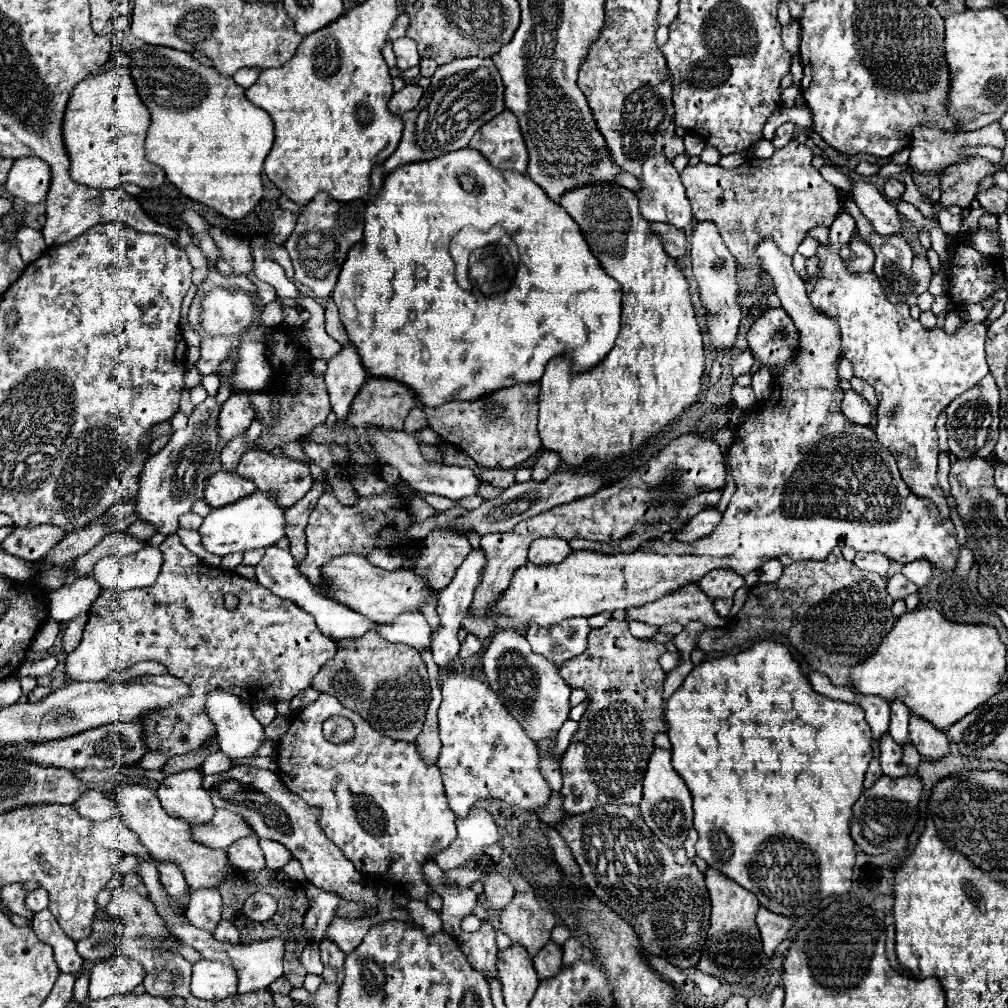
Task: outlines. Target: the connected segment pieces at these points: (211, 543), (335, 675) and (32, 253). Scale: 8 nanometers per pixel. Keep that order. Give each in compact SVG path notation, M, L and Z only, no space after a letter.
M254 492L254 496L246 496L246 500L238 500L238 504L230 504L226 508L214 508L204 518L198 528L202 546L216 556L226 556L232 552L246 552L254 548L266 548L284 538L284 510L276 508L272 498L264 492Z
M376 632L338 640L338 652L320 668L310 686L338 698L380 734L404 742L416 740L430 704L430 680L418 650L408 644L392 644Z
M22 228L22 230L18 230L18 236L14 238L14 242L18 244L22 260L26 264L38 260L42 256L42 252L46 250L46 243L40 230Z

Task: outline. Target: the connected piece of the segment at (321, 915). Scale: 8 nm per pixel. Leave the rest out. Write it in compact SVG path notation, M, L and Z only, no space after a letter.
M314 884L306 886L306 896L312 904L310 904L310 910L304 918L304 928L312 934L314 940L320 940L324 936L326 926L334 918L334 910L336 910L338 902L342 902L342 898L330 896L328 892L314 888Z

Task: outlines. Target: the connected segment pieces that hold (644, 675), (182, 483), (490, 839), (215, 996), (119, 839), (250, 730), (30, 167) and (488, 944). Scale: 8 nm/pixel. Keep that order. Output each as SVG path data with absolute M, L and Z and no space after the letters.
M610 620L602 628L590 632L588 650L574 660L568 660L560 666L560 676L570 684L570 688L584 688L590 698L590 708L580 720L578 732L572 736L572 742L560 762L564 786L560 790L564 798L566 814L590 812L602 804L640 804L642 800L642 780L654 752L654 736L658 732L668 732L666 722L662 722L662 684L666 672L660 672L658 658L666 648L656 642L644 642L630 636L628 624Z
M206 398L194 408L188 418L188 426L182 432L174 432L170 442L158 452L152 454L140 474L140 490L136 496L136 516L142 522L148 522L160 534L174 534L178 530L178 518L190 512L192 504L204 496L204 480L218 444L218 414L220 404L216 398Z
M472 808L466 818L456 820L458 836L448 846L448 850L440 852L434 862L442 870L452 870L462 866L468 858L484 852L484 846L498 842L498 828L492 816L486 810Z
M200 960L192 966L192 986L194 996L204 1000L224 1000L234 996L238 988L238 976L232 966L222 962Z
M106 820L106 822L94 822L92 836L98 844L110 848L110 850L120 850L124 854L136 856L140 860L152 862L150 852L142 846L140 838L130 832L130 828L122 820Z
M210 692L208 700L206 700L206 710L216 724L218 746L230 758L234 758L234 760L236 758L254 758L258 748L266 742L264 726L252 716L252 708L244 700L238 700L236 696L230 696L228 692Z
M18 158L8 172L6 190L28 204L38 204L50 188L50 166L40 158Z
M482 922L482 928L474 934L464 932L458 938L458 944L474 970L482 972L486 978L498 978L496 968L498 948L494 940L494 928L490 922Z

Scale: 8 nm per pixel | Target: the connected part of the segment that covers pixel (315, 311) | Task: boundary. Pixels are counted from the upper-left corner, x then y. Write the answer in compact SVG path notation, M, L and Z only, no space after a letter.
M302 296L300 306L312 314L308 320L308 342L310 342L312 358L328 360L328 356L338 354L342 346L334 338L330 338L324 330L324 308L310 296Z

